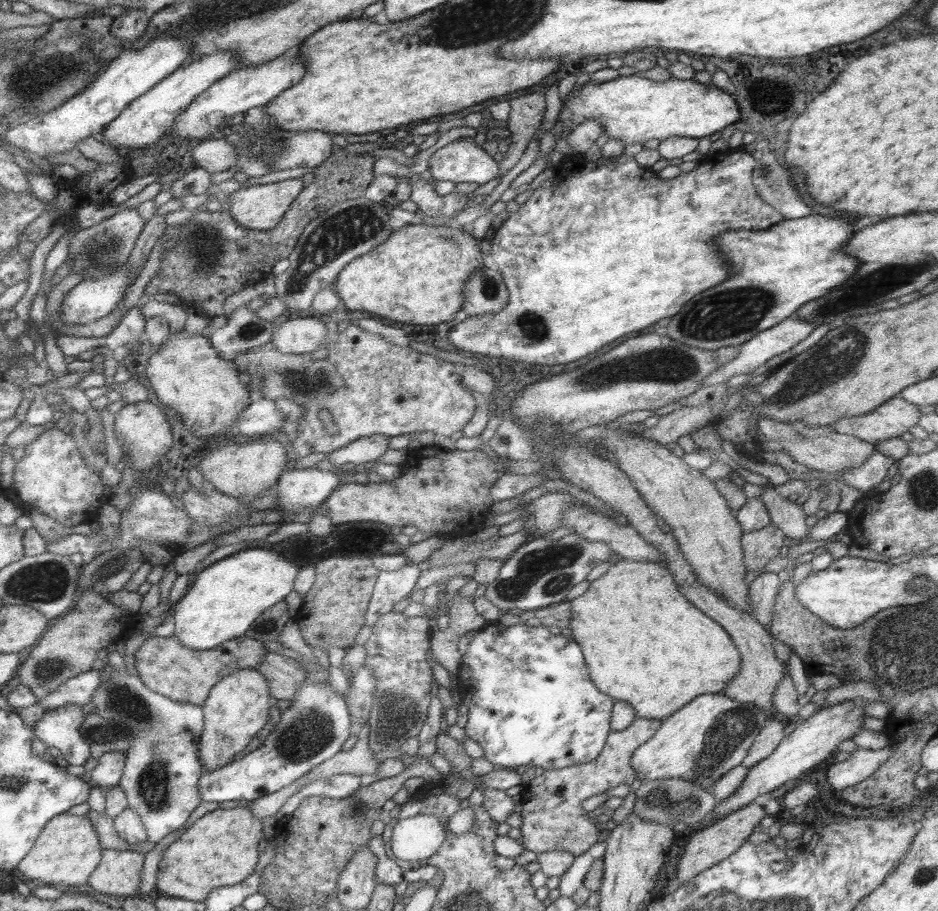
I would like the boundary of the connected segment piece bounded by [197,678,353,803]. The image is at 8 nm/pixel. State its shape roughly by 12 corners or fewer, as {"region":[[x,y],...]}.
{"region":[[305,678],[259,748],[199,777],[252,801],[341,751],[344,696]]}

